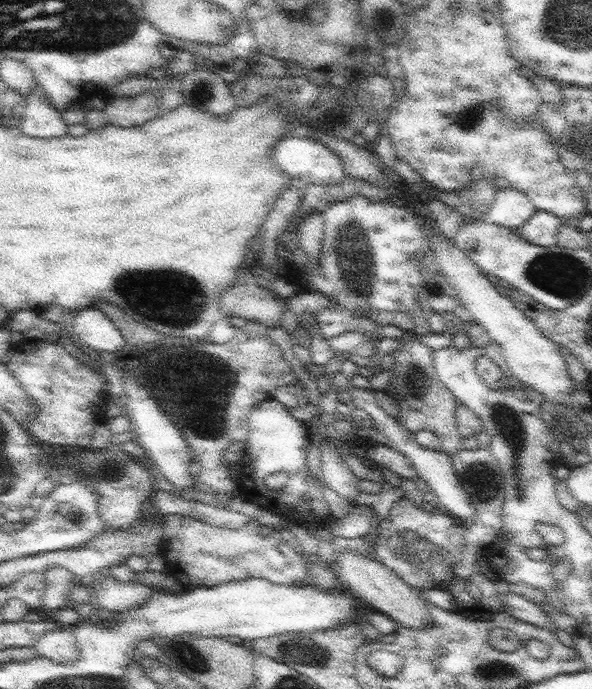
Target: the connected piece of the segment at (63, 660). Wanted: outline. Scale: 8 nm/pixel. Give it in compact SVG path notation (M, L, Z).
M62 625L60 629L54 629L40 635L34 643L36 652L47 662L56 662L60 664L74 663L78 661L80 646L76 642L76 636L72 627Z

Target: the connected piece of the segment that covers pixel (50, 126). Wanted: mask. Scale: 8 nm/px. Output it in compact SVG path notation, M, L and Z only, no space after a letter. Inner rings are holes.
M39 84L28 93L25 114L21 118L21 129L26 136L41 139L56 139L68 134L64 115L56 109Z

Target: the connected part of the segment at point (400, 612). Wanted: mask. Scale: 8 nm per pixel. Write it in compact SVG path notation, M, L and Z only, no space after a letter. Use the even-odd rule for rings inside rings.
M344 550L340 555L336 553L335 558L335 569L342 590L360 598L374 610L390 616L398 626L426 629L426 627L434 625L434 618L424 599L398 573L395 573L394 569L388 568L382 560L378 562L368 554L364 556L352 550Z

